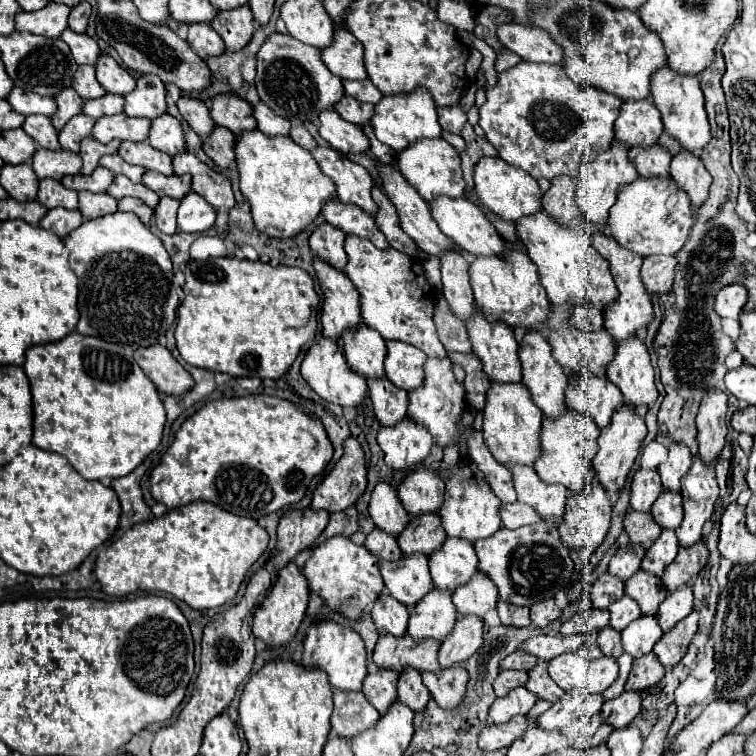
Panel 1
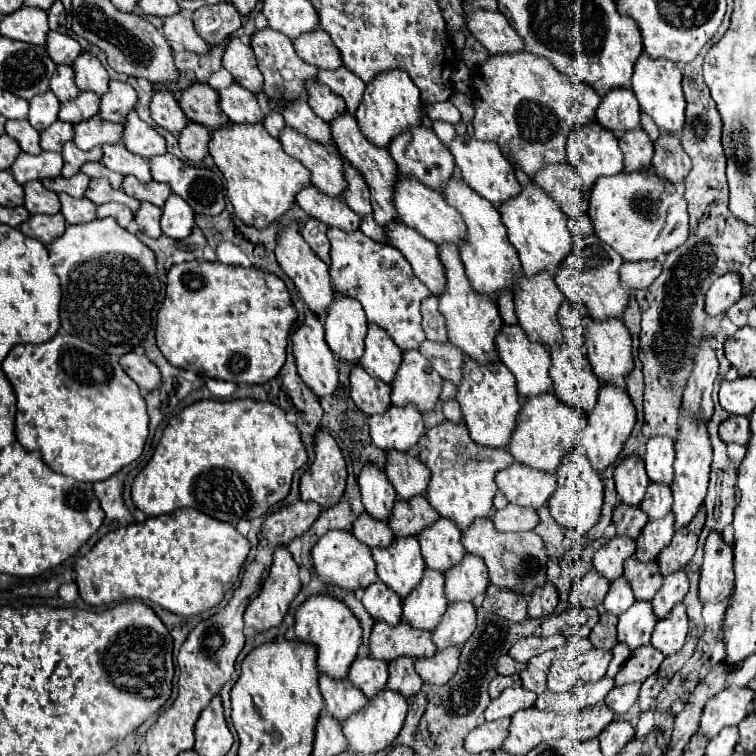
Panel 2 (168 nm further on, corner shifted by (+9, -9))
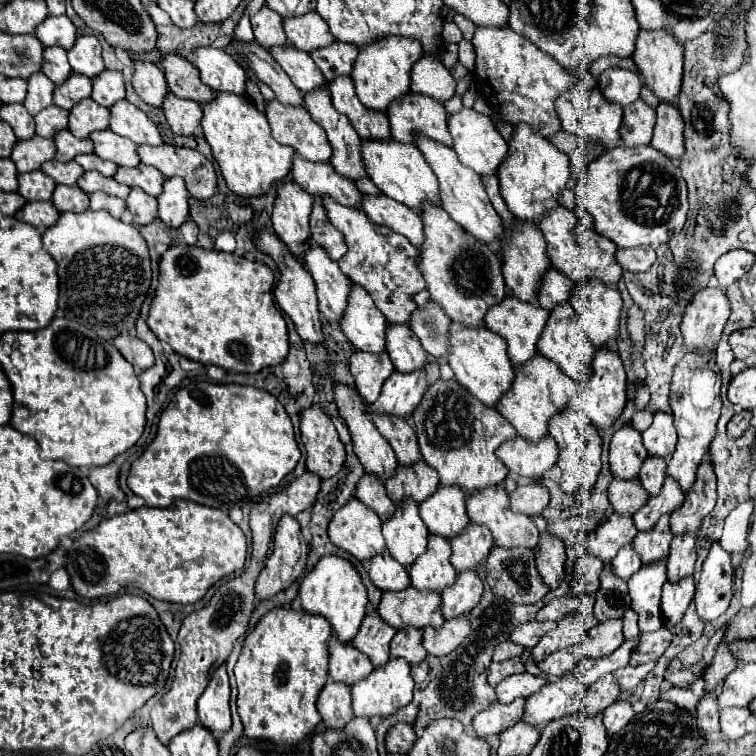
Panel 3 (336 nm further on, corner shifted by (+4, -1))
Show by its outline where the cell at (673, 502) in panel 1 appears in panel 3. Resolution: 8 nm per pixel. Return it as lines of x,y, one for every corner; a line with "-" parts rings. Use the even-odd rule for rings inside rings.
648,454
638,478
648,494
658,494
662,490
664,478
666,478
666,460

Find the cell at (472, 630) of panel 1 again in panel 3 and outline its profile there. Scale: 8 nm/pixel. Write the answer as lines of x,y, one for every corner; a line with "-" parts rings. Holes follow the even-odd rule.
466,570
466,574
458,574
454,586
450,586
450,590
442,590
442,614
444,614
444,618
468,614
478,604
480,596
482,596
482,580
478,578
476,570

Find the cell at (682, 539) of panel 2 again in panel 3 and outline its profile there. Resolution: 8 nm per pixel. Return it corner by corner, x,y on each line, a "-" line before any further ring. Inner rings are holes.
710,454
698,466
698,474
694,480
694,488
686,494
682,506
674,510
670,516
670,530
674,536
684,534
688,530
698,530
702,520
710,514
716,504
716,476
714,476
714,462

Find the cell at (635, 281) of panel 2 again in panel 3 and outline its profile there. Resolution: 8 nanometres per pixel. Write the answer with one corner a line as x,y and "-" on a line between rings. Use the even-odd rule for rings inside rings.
640,246
640,248
630,248
630,250
616,248
616,260
624,270
646,272
654,264
656,252
652,246

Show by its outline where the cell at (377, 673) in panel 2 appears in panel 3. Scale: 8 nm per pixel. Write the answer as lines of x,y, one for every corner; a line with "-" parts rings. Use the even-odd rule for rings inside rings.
370,606
372,610
368,610
366,618
362,620
362,626
354,638
354,646
364,652
374,666
382,666
390,660
390,652
388,652
388,644
394,638
396,630
386,626
386,622
382,622
378,618
378,612
374,610
374,606

